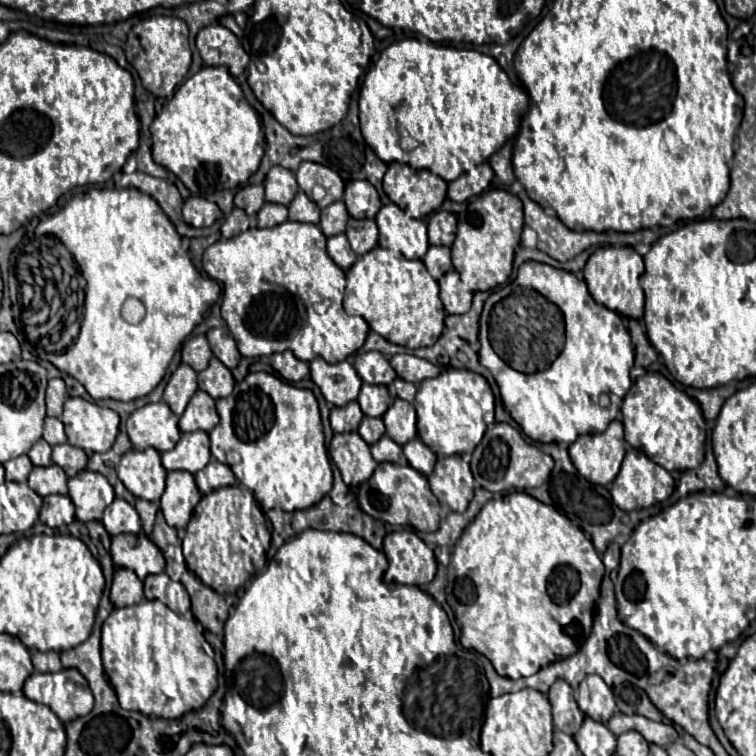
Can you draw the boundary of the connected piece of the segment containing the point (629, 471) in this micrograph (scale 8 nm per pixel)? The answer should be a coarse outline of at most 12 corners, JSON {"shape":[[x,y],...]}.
{"shape":[[628,448],[610,494],[622,510],[656,502],[658,464]]}

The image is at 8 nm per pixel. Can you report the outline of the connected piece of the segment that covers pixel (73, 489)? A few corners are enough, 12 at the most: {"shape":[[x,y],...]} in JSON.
{"shape":[[92,470],[68,480],[76,520],[102,520],[114,500],[110,482]]}

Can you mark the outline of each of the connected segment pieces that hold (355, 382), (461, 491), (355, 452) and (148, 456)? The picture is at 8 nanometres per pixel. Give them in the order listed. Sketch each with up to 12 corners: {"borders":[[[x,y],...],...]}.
{"borders":[[[346,360],[310,362],[314,384],[326,402],[344,406],[362,386]],[[460,455],[438,456],[428,482],[438,502],[464,512],[474,477]],[[358,432],[334,434],[328,452],[348,486],[378,466]],[[154,448],[126,452],[118,476],[138,498],[164,492],[166,470]]]}

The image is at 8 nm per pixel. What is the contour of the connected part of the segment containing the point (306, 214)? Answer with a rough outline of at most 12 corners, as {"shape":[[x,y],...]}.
{"shape":[[302,190],[290,202],[290,220],[318,224],[320,208]]}

